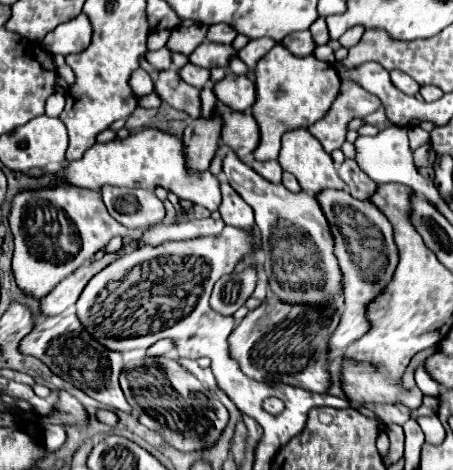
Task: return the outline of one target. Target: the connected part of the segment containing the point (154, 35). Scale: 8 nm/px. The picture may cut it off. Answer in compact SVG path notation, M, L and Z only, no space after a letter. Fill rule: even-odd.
M158 30L150 32L147 40L148 51L156 51L164 47L168 41L170 30Z

